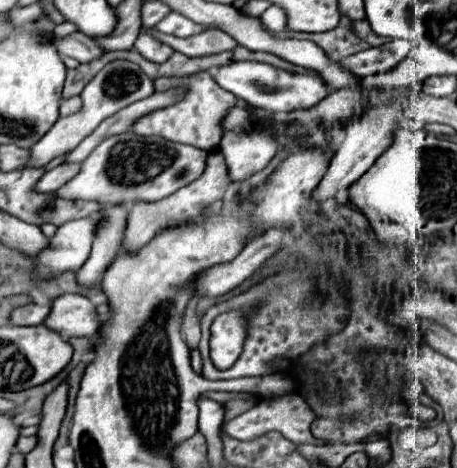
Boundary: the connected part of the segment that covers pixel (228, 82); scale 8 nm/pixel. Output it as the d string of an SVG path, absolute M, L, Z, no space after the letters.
M239 61L221 67L215 75L215 81L225 89L231 91L237 99L251 103L253 107L261 107L267 111L297 111L315 107L327 95L327 83L321 77L311 75L293 75L281 69L275 69L267 63L253 63L253 61Z

